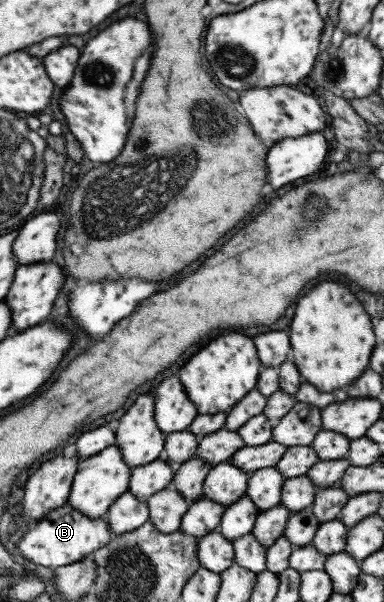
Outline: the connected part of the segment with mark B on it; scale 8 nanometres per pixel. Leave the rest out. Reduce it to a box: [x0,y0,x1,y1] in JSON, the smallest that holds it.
[17,503,112,568]

